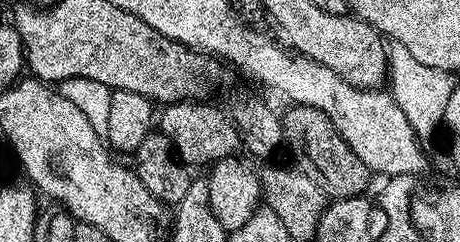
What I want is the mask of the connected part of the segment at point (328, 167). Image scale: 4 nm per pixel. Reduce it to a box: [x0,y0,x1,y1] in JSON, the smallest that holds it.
[282,106,369,200]

